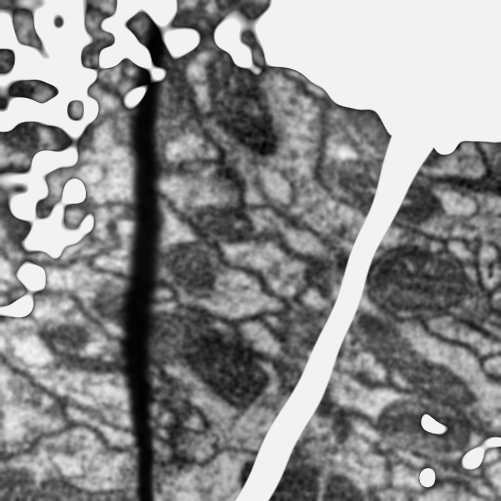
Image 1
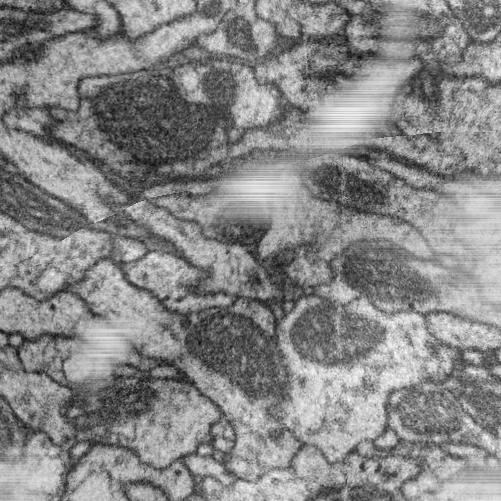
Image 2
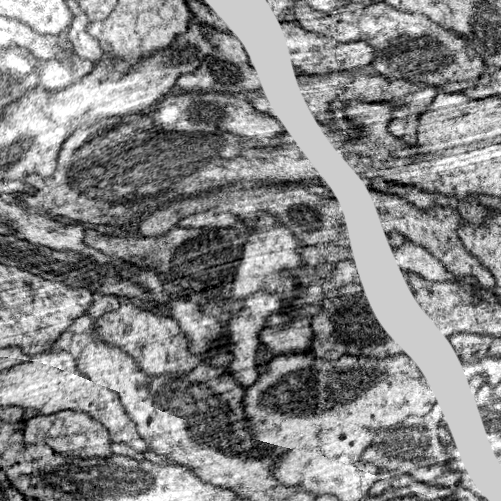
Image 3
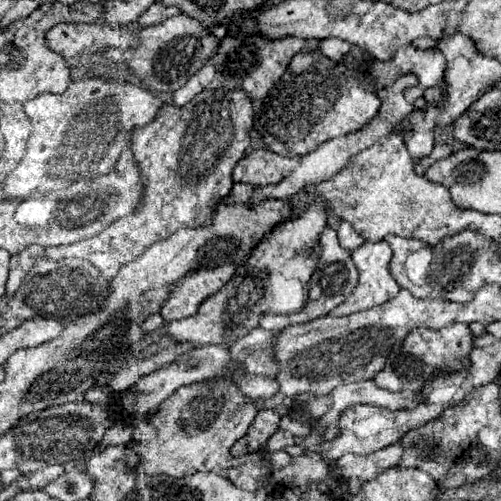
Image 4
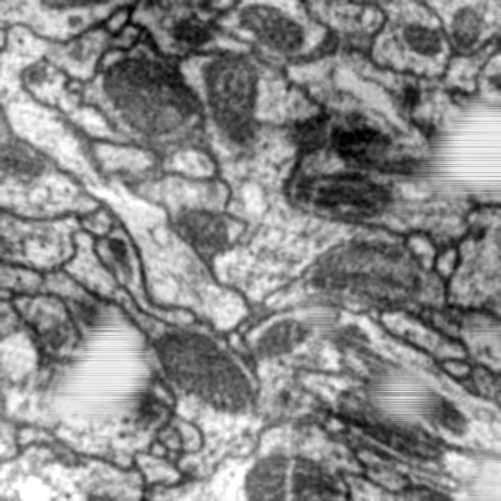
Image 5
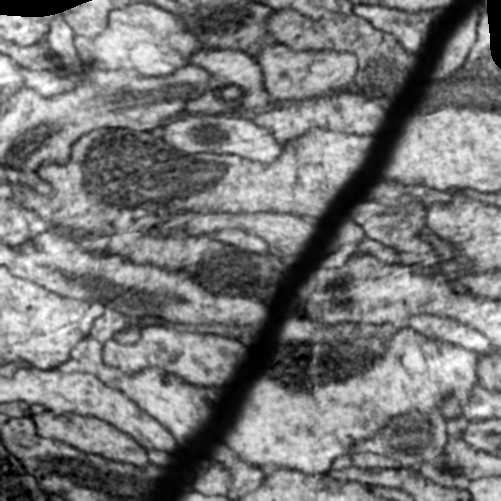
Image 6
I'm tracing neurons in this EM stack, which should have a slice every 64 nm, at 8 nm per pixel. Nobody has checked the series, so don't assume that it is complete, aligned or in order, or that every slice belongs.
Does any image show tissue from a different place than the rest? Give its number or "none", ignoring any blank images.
none

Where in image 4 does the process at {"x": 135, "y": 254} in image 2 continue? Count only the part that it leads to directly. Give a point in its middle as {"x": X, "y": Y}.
{"x": 347, "y": 239}

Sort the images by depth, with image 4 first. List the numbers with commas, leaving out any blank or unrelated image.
4, 1, 5, 2, 3, 6

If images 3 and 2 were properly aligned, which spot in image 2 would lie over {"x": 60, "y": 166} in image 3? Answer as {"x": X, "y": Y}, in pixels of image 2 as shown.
{"x": 81, "y": 101}

